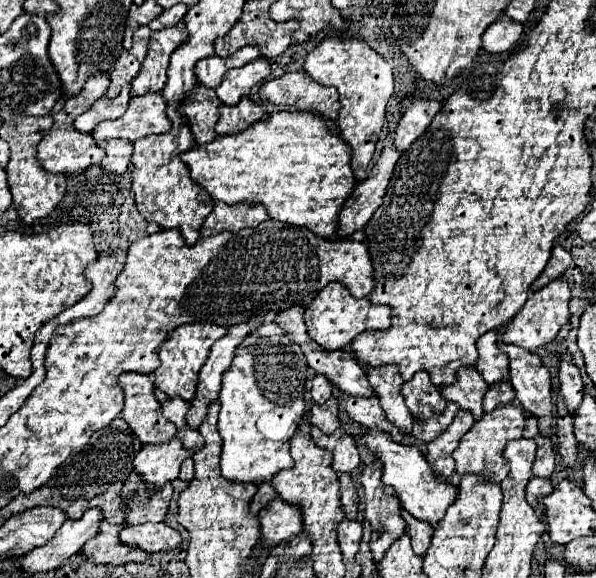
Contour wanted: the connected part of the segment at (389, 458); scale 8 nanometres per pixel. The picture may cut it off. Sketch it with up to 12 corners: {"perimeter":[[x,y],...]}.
{"perimeter":[[378,429],[362,437],[382,483],[434,527],[458,497],[416,447]]}

